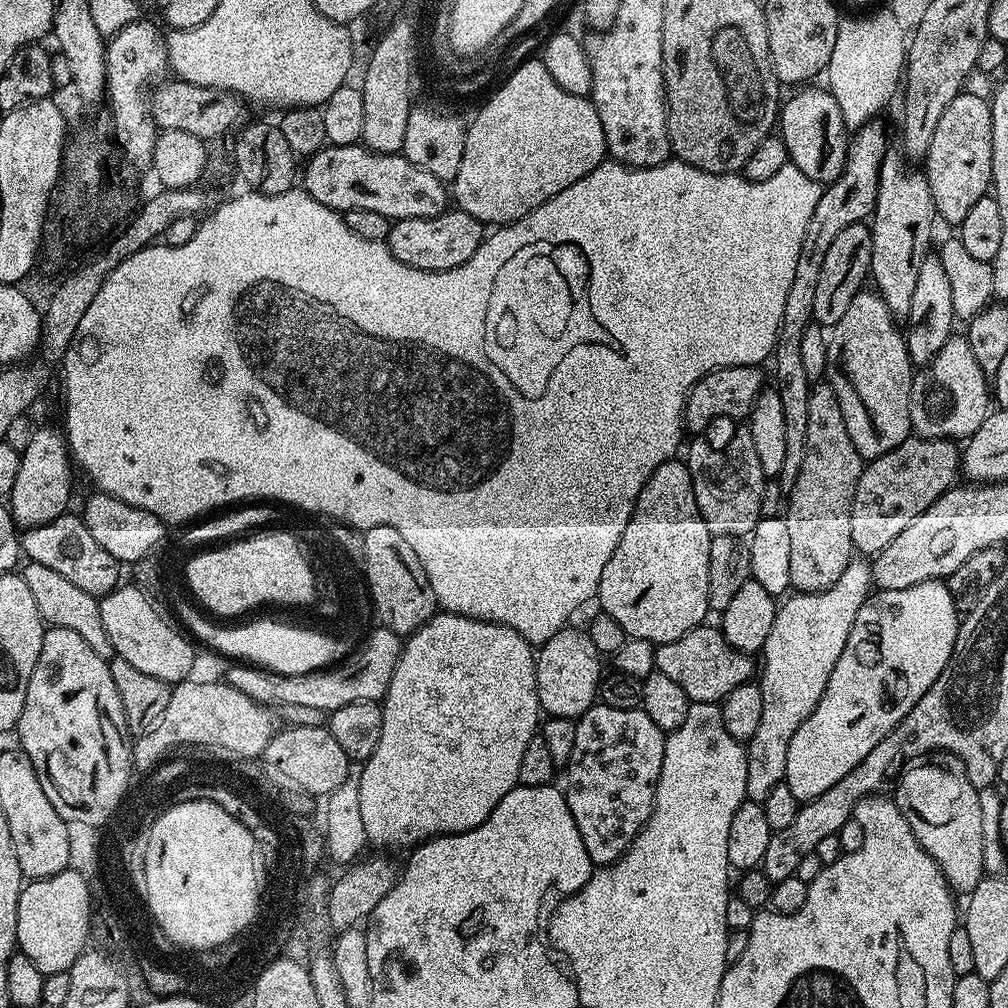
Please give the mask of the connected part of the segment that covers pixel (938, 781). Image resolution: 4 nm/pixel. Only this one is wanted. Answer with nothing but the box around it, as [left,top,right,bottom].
[894,764,986,894]

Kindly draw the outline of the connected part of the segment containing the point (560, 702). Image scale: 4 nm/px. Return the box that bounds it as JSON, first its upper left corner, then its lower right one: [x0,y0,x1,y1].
[536,626,602,718]

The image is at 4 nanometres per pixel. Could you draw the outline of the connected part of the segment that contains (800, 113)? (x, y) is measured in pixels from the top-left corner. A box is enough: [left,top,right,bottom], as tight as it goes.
[778,86,850,186]

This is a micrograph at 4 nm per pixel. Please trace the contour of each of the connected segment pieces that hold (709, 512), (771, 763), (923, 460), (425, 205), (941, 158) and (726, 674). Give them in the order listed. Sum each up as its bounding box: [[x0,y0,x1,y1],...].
[[686,430,766,537],[746,559,873,804],[850,434,962,553],[302,144,450,222],[922,90,992,226],[655,626,753,704]]

